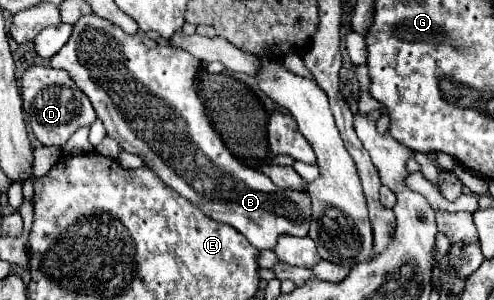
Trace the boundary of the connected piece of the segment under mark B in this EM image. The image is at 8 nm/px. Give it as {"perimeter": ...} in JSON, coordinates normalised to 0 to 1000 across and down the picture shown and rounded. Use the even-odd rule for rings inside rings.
{"perimeter":[[[162,60],[150,80],[142,140],[130,147],[126,167],[101,200],[101,220],[134,233],[154,287],[182,327],[198,393],[215,420],[219,453],[227,453],[255,507],[283,520],[300,560],[308,560],[344,627],[413,700],[417,720],[437,740],[466,747],[494,780],[514,827],[551,833],[567,780],[623,780],[632,727],[623,647],[571,633],[530,573],[494,560],[433,440],[417,387],[413,340],[393,287],[405,200],[389,180],[352,153],[316,153],[304,167],[279,113],[255,113],[247,93],[211,60]]]}

